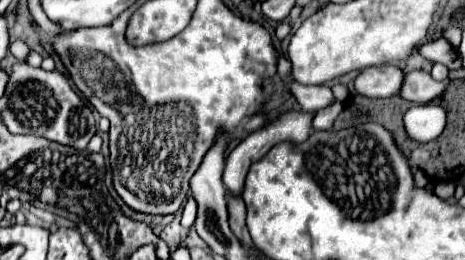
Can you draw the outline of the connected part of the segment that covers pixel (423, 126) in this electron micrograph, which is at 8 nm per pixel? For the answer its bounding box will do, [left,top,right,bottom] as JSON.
[405,105,445,143]

